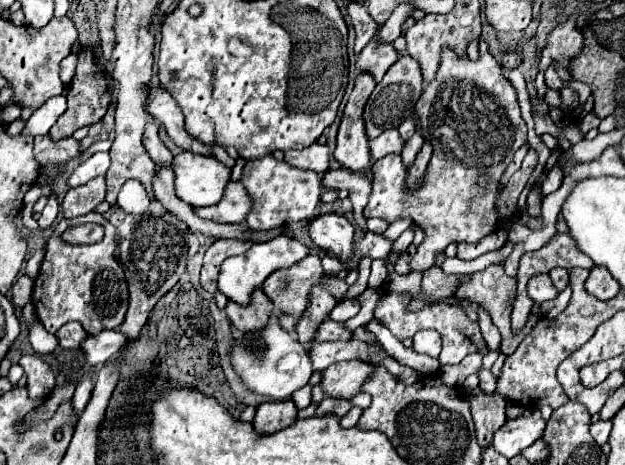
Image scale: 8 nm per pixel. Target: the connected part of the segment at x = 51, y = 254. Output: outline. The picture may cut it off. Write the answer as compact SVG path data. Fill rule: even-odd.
M63 218L46 244L46 256L32 294L36 316L50 334L70 320L80 322L82 328L92 336L102 330L114 330L124 322L124 314L128 310L128 284L124 270L112 256L116 250L116 228L110 222L104 222L104 238L100 242L66 244L61 235L67 223L72 223L72 219Z

